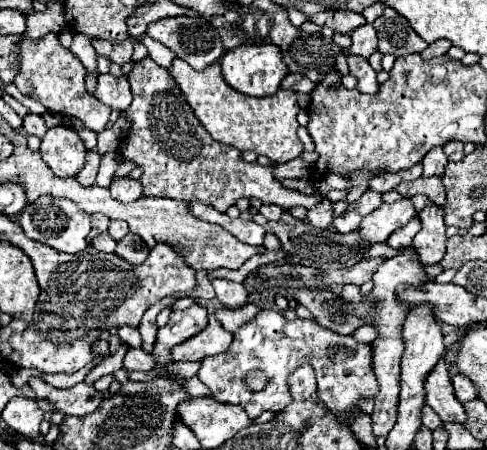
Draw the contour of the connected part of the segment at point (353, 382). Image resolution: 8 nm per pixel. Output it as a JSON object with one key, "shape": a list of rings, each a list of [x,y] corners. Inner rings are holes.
{"shape":[[[261,308],[261,312],[235,334],[227,352],[207,356],[199,362],[197,378],[211,390],[215,400],[239,404],[251,418],[257,418],[265,410],[281,412],[287,408],[287,404],[291,404],[293,398],[287,388],[287,378],[303,364],[310,364],[317,374],[319,402],[323,402],[327,410],[347,424],[351,424],[347,410],[357,410],[361,396],[373,398],[377,392],[377,382],[371,370],[369,344],[359,344],[351,336],[335,334],[317,322],[289,322],[279,312],[265,308]],[[251,370],[261,370],[267,376],[267,386],[259,392],[251,390],[245,382],[245,376]]]}

